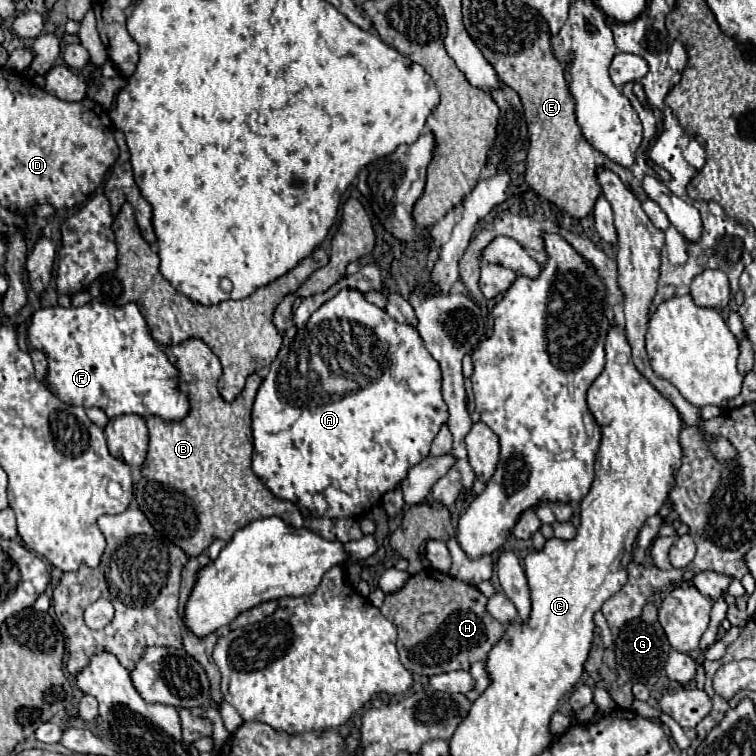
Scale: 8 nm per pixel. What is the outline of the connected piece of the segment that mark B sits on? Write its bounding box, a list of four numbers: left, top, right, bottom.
[135,339,303,557]

